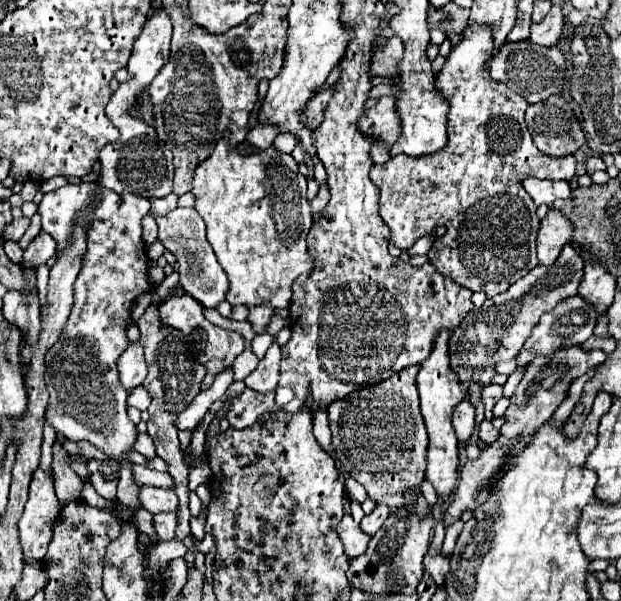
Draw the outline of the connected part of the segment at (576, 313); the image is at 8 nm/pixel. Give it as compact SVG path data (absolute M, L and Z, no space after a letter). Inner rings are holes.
M574 295L574 297L568 297L568 299L560 301L550 313L544 313L540 317L540 321L534 327L530 339L526 341L524 349L516 357L518 359L518 367L528 365L536 355L550 355L556 349L584 343L592 335L596 319L598 319L598 311L594 311L594 307L590 307L590 303L586 303L584 299L580 299L580 295Z

